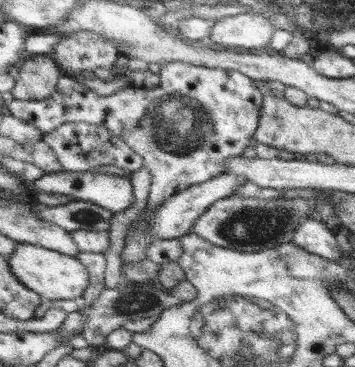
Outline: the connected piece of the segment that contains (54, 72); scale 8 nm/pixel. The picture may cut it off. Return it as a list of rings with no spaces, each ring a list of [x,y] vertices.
[[[34,54],[16,69],[16,74],[16,99],[46,100],[58,90],[64,70],[54,55]]]

